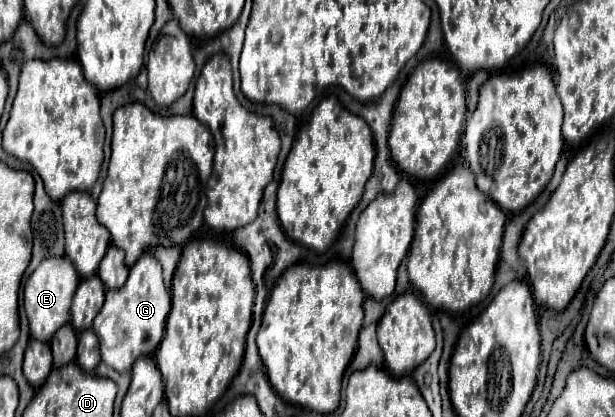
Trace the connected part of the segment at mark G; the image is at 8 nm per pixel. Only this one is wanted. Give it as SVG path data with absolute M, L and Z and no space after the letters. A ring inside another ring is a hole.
M145 252L145 256L141 256L141 260L129 270L125 286L119 290L107 290L105 304L95 316L93 330L99 336L103 362L117 372L127 372L139 356L153 354L163 338L169 310L171 292L165 288L161 264L151 252Z

